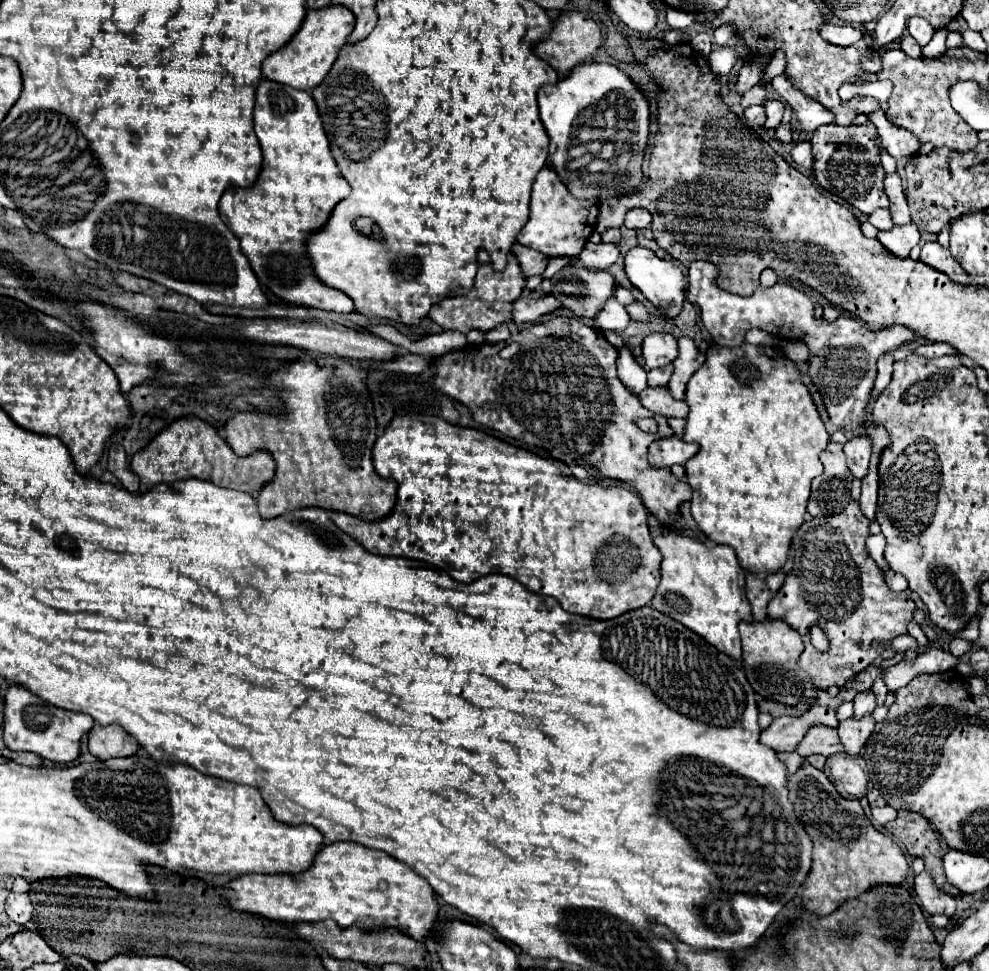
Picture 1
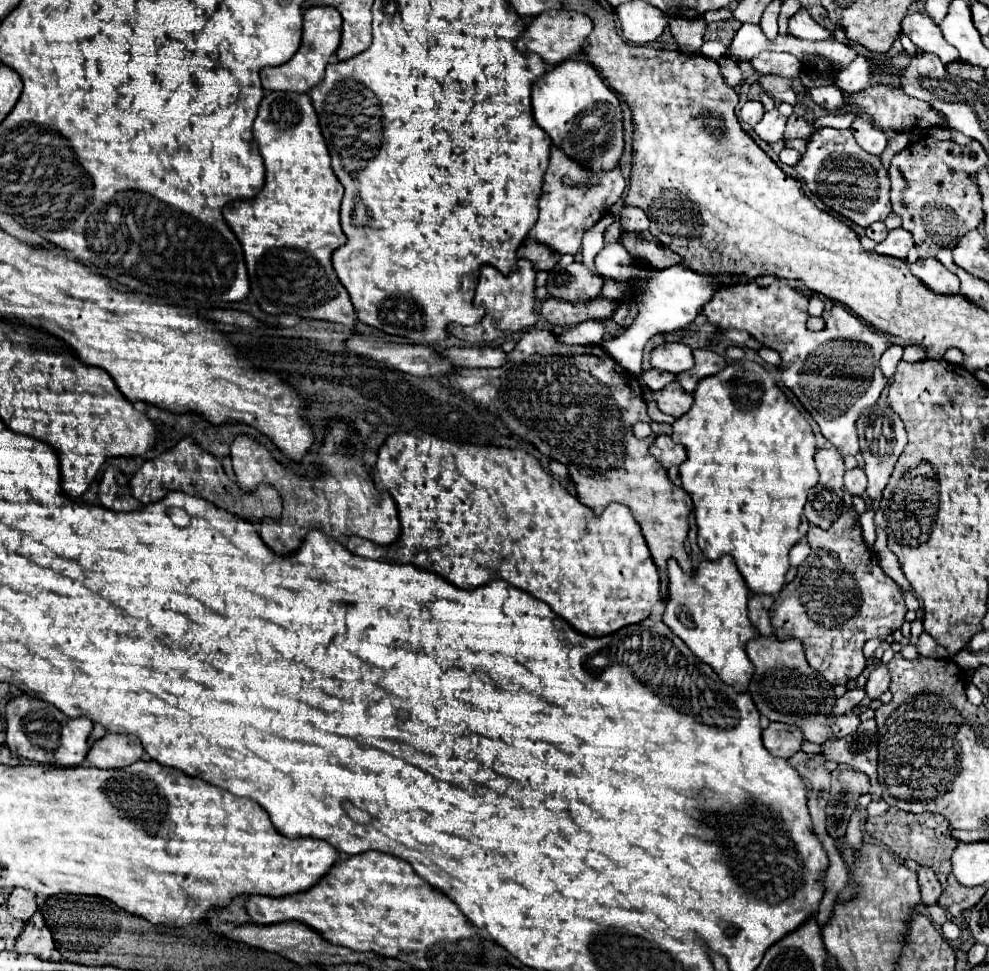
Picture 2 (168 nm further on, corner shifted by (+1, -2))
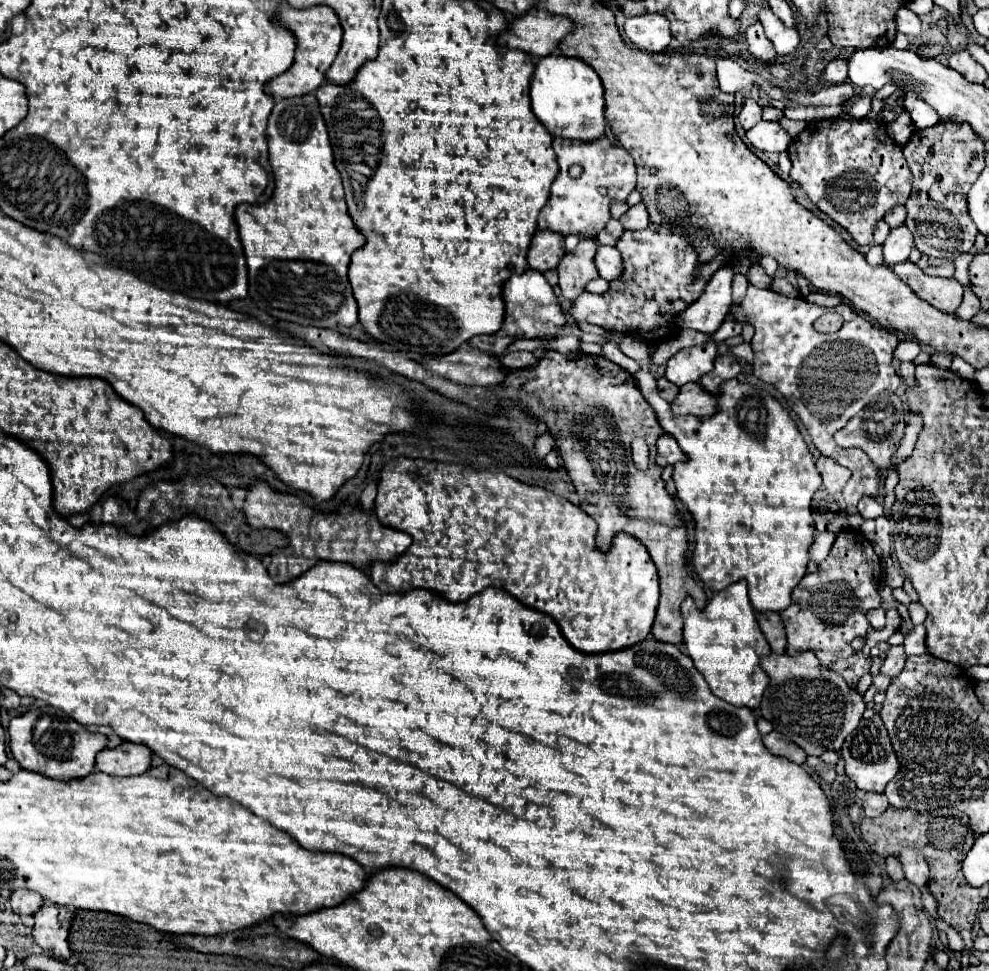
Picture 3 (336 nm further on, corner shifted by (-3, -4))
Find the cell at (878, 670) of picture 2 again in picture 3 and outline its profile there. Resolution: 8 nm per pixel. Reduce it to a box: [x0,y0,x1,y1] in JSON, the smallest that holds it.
[881,645,907,679]

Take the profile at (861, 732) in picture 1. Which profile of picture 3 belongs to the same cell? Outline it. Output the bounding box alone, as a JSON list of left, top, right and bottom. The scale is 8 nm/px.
[759,651,865,757]

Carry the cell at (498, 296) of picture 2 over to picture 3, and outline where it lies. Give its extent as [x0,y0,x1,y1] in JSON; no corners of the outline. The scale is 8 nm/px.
[469,269,567,355]

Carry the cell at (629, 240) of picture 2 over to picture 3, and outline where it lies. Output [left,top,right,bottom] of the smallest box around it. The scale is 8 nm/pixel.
[569,229,723,341]

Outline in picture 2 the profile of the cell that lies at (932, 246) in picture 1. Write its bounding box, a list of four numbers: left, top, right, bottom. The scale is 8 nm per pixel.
[909,257,959,295]

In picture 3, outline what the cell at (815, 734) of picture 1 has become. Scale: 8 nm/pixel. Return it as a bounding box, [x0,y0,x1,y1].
[841,715,899,793]

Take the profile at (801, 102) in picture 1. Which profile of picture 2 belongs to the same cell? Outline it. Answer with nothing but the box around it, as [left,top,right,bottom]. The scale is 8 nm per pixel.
[751,51,805,97]

